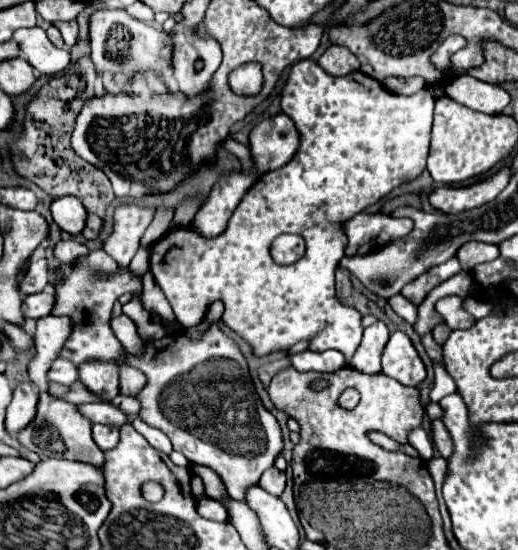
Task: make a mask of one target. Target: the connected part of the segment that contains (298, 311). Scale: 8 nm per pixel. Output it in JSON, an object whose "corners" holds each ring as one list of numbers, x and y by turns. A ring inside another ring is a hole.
{"corners":[[308,58,294,64,282,90,282,110,294,120,302,138,294,158,286,166,266,172,254,182,234,210,226,232,218,238,204,238,192,228,170,230,154,244,150,270,168,298,176,320,184,328,196,326,202,320,206,304,224,300,226,310,222,320,252,344,256,356,288,350,298,340,308,338,310,350,338,350,344,354,346,364,350,364,364,328,362,314,352,306,340,304,334,292,334,272,346,248,346,236,340,226,426,170,434,96,426,88,412,96,392,94,378,80,362,72,334,78,326,74,318,62],[280,234,300,234,306,240,306,254,290,266,270,262,270,244]]}

